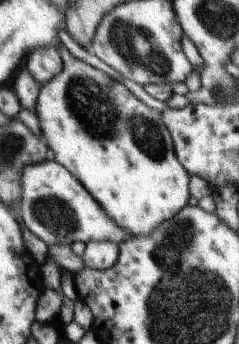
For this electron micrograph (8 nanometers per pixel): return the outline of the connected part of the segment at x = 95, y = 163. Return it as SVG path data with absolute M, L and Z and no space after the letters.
M58 46L64 58L62 72L40 85L34 112L41 136L59 162L92 194L98 206L130 237L148 236L162 222L173 218L191 201L190 174L176 158L168 128L158 109L148 107L120 81L116 81L90 64L74 57L67 48Z

